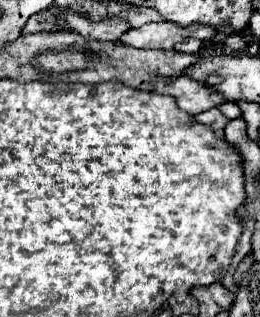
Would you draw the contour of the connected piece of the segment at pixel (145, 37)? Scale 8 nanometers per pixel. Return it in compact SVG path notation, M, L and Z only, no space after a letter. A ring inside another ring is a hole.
M158 22L158 24L142 24L138 28L130 28L126 34L120 36L120 44L132 46L132 48L162 48L172 50L176 42L184 38L198 38L198 40L210 40L214 36L212 28L206 26L188 26L182 28L178 24Z

